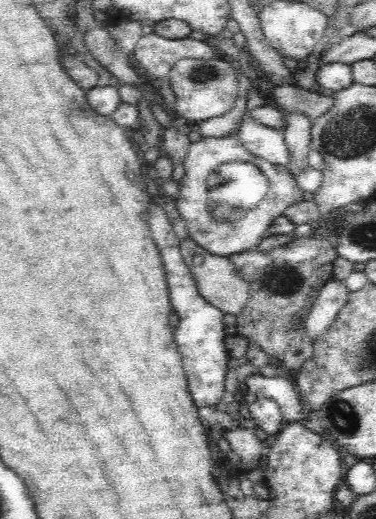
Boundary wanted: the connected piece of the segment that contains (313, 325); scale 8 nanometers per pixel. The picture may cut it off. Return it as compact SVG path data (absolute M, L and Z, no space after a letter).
M336 278L328 280L319 289L304 322L306 333L312 342L325 331L327 326L330 326L338 311L348 300L349 294L350 290L346 287L344 280Z

